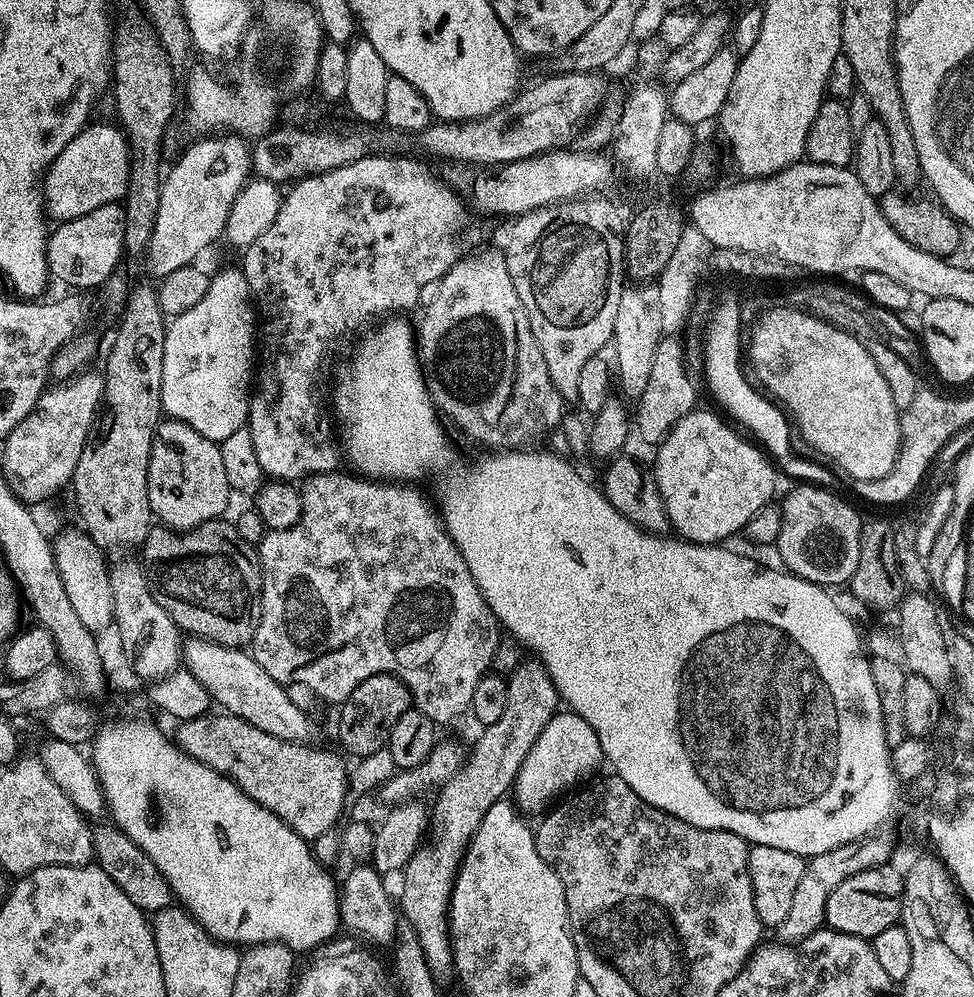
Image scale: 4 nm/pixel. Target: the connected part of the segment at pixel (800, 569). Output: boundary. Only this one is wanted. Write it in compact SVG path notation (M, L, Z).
M800 482L796 489L785 498L780 508L780 556L784 559L783 567L791 575L800 576L811 584L827 586L827 584L847 585L852 579L854 570L858 566L860 557L860 525L859 516L850 505L824 486L817 486L811 482Z

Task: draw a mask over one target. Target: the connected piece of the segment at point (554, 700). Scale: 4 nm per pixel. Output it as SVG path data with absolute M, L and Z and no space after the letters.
M528 659L532 660L518 665L513 670L512 676L507 677L506 711L499 716L498 722L487 725L481 731L484 733L477 738L476 745L470 748L463 768L455 772L445 782L443 788L435 793L436 805L433 806L432 804L430 808L430 836L432 834L432 841L429 842L428 840L427 843L419 847L402 871L404 889L400 892L400 900L398 896L398 904L402 909L403 919L408 921L417 934L429 969L436 978L442 978L447 972L451 973L454 968L452 933L448 927L448 904L452 900L452 887L456 881L456 872L460 868L460 859L464 856L464 851L468 849L474 830L478 830L478 822L482 822L486 810L490 810L490 806L494 806L494 802L505 799L509 795L526 754L530 754L530 746L534 746L538 734L542 734L542 730L550 722L550 718L556 715L562 704L560 694L554 686L547 668L540 663L539 659Z

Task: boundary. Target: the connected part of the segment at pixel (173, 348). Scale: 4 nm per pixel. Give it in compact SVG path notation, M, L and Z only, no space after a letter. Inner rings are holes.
M239 267L228 268L209 279L206 294L196 306L175 316L165 327L160 407L171 419L196 428L198 434L211 436L217 442L226 440L248 423L248 402L257 360L258 316L254 311L252 291Z

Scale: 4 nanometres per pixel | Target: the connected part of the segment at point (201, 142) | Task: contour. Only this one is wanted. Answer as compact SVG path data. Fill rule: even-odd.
M211 134L205 135L203 138L197 139L197 144L192 144L184 153L180 156L180 161L173 166L172 169L167 169L166 175L163 177L161 186L160 186L160 201L158 202L158 212L156 222L154 224L154 230L150 242L148 243L148 252L151 255L160 256L160 260L164 266L172 266L178 268L187 268L193 262L196 262L196 259L215 242L216 239L224 236L224 227L227 224L227 219L230 218L231 207L234 206L235 199L238 198L239 192L243 190L245 184L249 181L250 177L253 175L252 170L252 149L250 147L249 141L241 135L235 134Z

